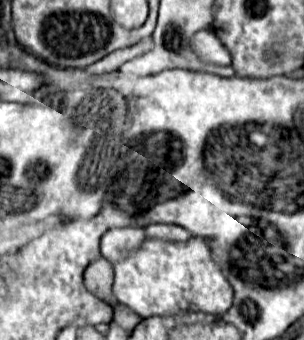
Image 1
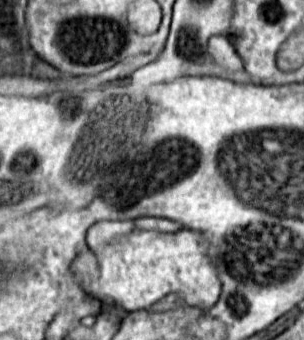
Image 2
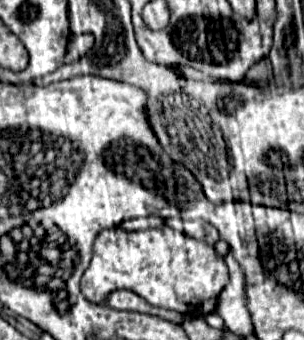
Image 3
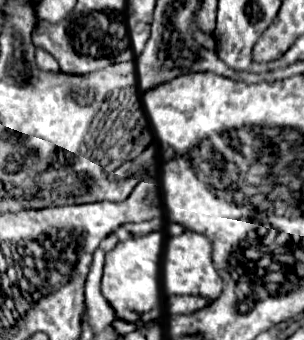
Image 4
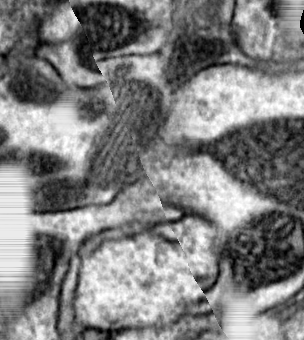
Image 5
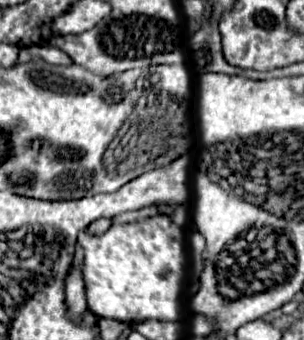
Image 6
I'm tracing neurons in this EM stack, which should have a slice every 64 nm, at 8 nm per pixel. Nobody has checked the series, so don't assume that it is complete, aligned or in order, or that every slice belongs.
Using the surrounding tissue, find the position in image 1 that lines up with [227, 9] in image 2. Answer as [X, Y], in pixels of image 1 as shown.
[214, 2]

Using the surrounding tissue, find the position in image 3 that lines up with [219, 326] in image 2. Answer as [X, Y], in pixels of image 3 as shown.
[84, 326]

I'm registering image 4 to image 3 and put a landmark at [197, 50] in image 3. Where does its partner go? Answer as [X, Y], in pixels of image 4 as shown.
[106, 45]

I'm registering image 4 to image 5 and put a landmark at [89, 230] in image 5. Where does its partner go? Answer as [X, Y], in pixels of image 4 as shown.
[109, 223]

